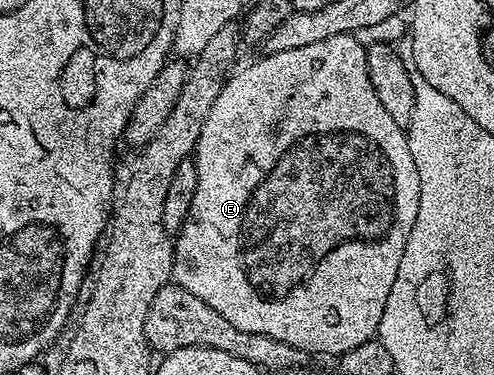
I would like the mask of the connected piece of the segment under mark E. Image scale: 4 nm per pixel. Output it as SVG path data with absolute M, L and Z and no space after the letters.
M355 34L326 37L326 41L302 45L302 49L264 55L257 63L242 68L240 72L237 70L229 78L222 93L218 93L210 109L210 117L206 117L206 125L202 125L202 133L196 142L194 162L198 189L194 189L190 213L175 236L172 253L175 286L194 293L194 297L198 297L198 301L206 301L210 309L218 309L230 325L238 325L238 329L246 329L246 333L266 333L312 357L339 357L362 345L362 341L377 338L382 309L386 309L386 297L390 297L394 277L398 277L398 265L402 261L410 229L414 229L414 221L418 217L420 182L408 136L405 128L394 125L382 101L378 101L374 85L370 85L365 44L356 39L359 38Z

